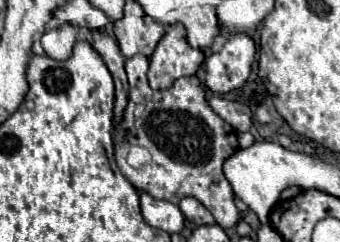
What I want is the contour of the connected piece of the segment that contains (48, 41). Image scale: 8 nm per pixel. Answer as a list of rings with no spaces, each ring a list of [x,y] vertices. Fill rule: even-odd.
[[[70,24],[54,28],[42,36],[42,48],[50,58],[64,60],[72,54],[72,46],[76,42],[76,30]]]

